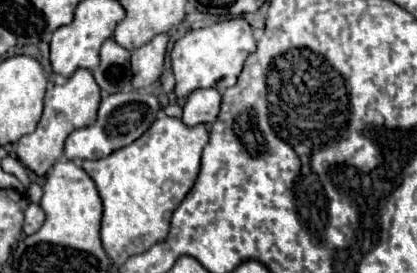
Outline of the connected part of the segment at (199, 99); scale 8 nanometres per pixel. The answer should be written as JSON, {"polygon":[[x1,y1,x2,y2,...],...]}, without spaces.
{"polygon":[[215,88,195,90,189,94,185,106,183,106,183,122,187,126,197,124,213,124,217,120,217,112,221,106,221,94]]}

